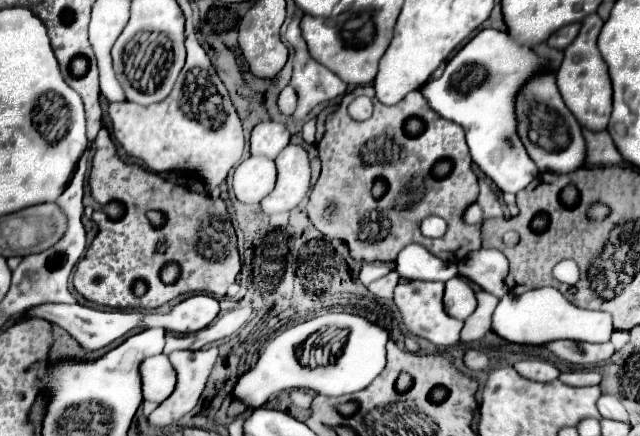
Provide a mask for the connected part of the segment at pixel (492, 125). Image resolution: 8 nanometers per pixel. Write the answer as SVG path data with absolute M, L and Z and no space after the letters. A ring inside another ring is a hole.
M480 30L446 64L444 74L436 80L428 80L420 90L428 106L438 116L464 128L472 160L505 193L520 192L538 174L536 164L526 154L516 132L516 96L534 76L544 74L544 70L552 72L550 60L526 46L520 46L508 32ZM469 65L481 65L486 77L472 89L472 94L456 94L456 90L452 90L452 74Z

